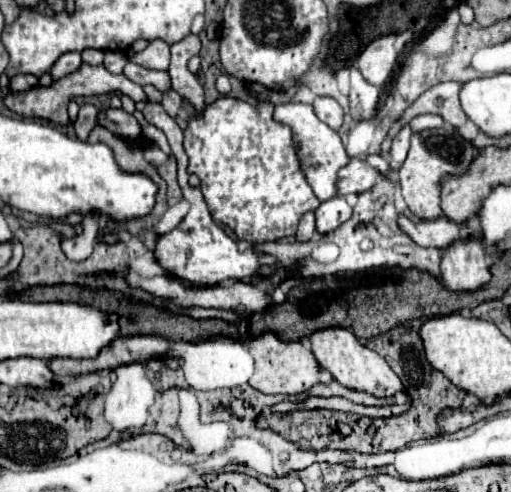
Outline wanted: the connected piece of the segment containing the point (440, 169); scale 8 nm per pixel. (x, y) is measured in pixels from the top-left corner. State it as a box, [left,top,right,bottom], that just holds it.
[399,125,475,221]

